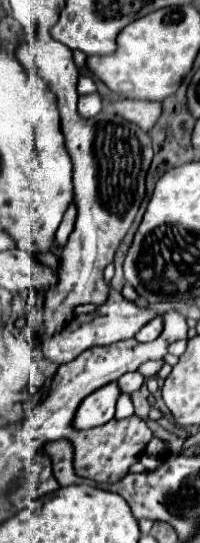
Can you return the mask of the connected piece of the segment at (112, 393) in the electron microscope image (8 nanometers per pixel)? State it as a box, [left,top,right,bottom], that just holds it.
[74,382,120,430]

